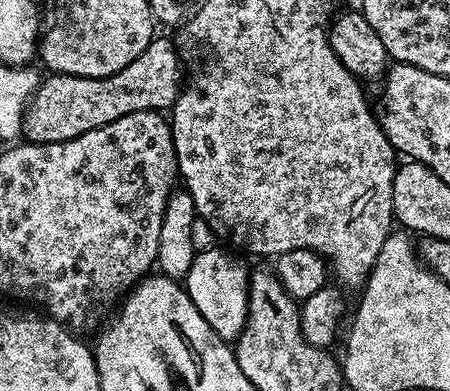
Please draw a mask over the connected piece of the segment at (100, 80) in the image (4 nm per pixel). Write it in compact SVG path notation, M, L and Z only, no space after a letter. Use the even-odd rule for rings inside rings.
M162 37L152 39L141 57L133 57L125 69L109 77L48 74L27 108L22 138L29 143L60 143L81 137L89 129L101 129L117 117L129 117L129 113L166 112L175 104L184 79L174 45Z

